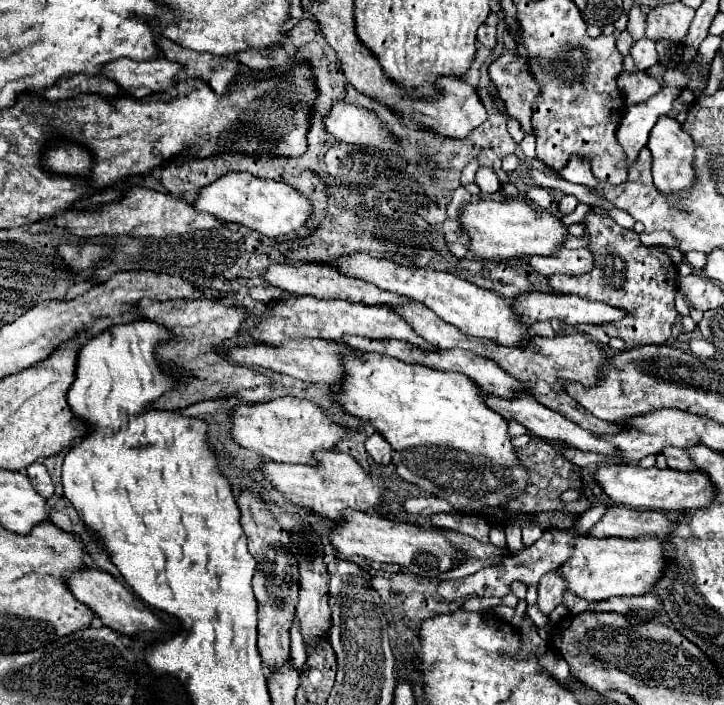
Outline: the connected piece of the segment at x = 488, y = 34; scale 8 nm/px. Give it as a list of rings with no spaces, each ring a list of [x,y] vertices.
[[[484,23],[484,25],[478,29],[478,41],[480,41],[484,47],[494,49],[494,45],[496,45],[496,27],[490,27],[490,25]]]

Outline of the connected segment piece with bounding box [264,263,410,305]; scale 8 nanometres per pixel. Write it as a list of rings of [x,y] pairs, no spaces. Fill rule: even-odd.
[[[304,263],[304,265],[272,265],[266,273],[264,279],[274,285],[280,287],[292,295],[312,295],[318,299],[344,299],[350,303],[364,303],[364,305],[408,305],[410,299],[402,297],[400,293],[392,293],[392,291],[384,291],[376,285],[370,285],[368,281],[356,279],[356,277],[348,277],[344,273],[340,273],[336,267],[326,265],[326,263]]]

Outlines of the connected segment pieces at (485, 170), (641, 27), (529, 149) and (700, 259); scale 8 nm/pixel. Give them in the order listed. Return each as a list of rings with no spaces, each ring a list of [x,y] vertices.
[[[480,167],[476,171],[476,185],[482,189],[482,193],[494,193],[500,189],[498,175],[492,167]]]
[[[632,7],[630,15],[628,15],[628,31],[634,39],[642,39],[646,33],[646,13],[640,7]]]
[[[533,133],[524,135],[523,140],[519,144],[522,152],[528,158],[536,158],[536,143],[535,136]]]
[[[690,251],[690,253],[684,255],[684,259],[686,259],[686,263],[688,263],[692,269],[696,269],[696,271],[700,271],[702,265],[706,263],[706,255],[700,253],[700,251]]]

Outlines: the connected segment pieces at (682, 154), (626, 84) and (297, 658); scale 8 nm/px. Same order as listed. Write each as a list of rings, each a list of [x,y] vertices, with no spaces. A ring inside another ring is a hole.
[[[662,115],[654,129],[650,131],[648,139],[648,149],[652,151],[652,175],[654,175],[654,185],[660,193],[664,195],[678,195],[678,193],[688,193],[692,185],[696,183],[696,169],[694,169],[694,151],[696,145],[688,133],[684,133],[682,125],[668,117]]]
[[[622,71],[616,79],[616,85],[620,89],[624,105],[638,105],[640,101],[648,101],[648,97],[660,93],[660,83],[652,79],[646,71]]]
[[[294,617],[294,625],[290,629],[290,655],[292,655],[292,663],[294,667],[300,671],[304,661],[306,661],[306,645],[302,641],[302,635],[300,635],[300,621],[298,617]]]

